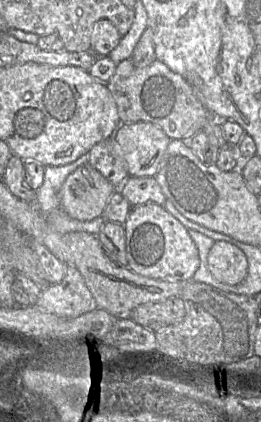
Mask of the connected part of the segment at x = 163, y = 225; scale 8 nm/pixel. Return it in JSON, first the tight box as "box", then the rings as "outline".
{"box":[124,203,200,282],"outline":[[[146,203],[131,208],[124,225],[127,266],[153,279],[187,282],[199,268],[200,258],[188,229],[163,206]]]}

